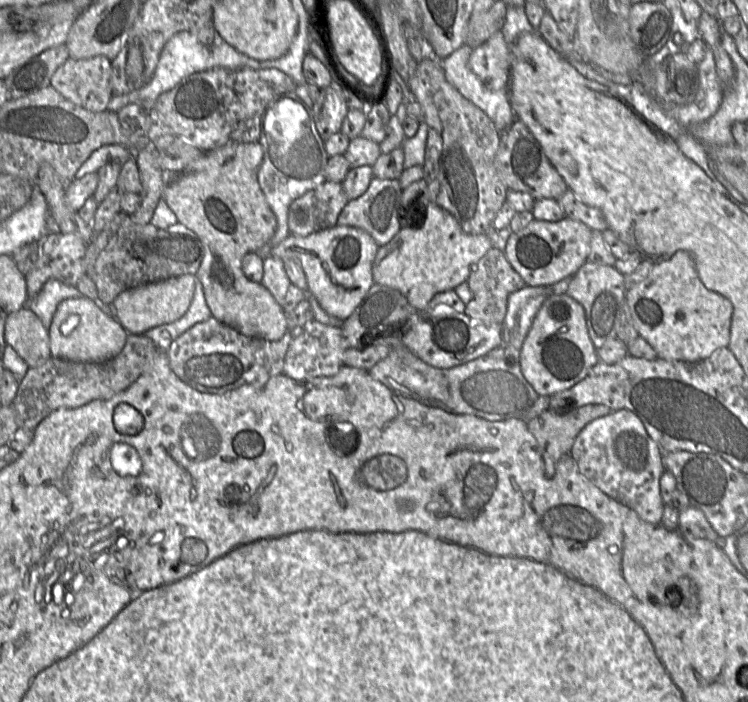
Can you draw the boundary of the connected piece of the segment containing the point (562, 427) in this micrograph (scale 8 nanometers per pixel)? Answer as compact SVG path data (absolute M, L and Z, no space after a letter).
M587 404L565 414L546 410L527 420L543 457L546 476L555 474L558 461L570 453L576 437L588 423L611 412L606 405Z

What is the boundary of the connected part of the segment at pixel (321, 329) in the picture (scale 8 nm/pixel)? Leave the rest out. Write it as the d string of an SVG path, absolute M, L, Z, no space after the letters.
M313 320L302 331L295 333L285 356L283 373L295 380L334 376L344 365L343 357L347 348L340 327Z

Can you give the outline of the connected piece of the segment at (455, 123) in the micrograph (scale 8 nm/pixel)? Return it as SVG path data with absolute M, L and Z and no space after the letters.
M424 58L418 63L416 75L410 81L410 91L415 101L407 104L408 114L429 126L424 178L428 184L431 201L451 213L468 234L486 234L493 225L496 214L507 201L508 188L494 165L501 133L486 113L466 99L446 79L442 60Z

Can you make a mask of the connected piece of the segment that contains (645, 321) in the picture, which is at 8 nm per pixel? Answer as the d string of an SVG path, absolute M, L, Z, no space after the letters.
M678 250L671 258L655 263L645 280L626 291L626 303L639 336L652 346L661 359L696 362L729 345L732 303L704 286L688 251Z

